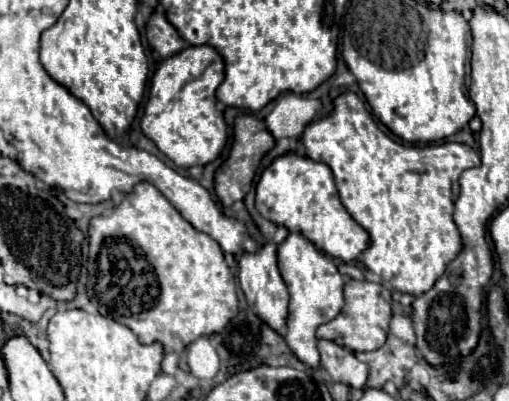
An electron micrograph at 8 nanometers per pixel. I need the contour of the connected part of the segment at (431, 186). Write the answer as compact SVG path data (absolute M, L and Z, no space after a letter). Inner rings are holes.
M346 92L334 100L334 114L330 118L310 122L302 134L302 142L306 146L308 156L332 168L342 204L346 206L350 216L364 230L368 230L370 244L362 252L364 266L402 294L420 296L428 292L442 276L446 266L462 250L462 238L452 220L454 198L458 194L460 174L480 164L478 152L472 150L468 144L458 142L430 146L398 144L388 138L376 126L376 122L372 122L372 114L366 110L366 104L354 92Z

